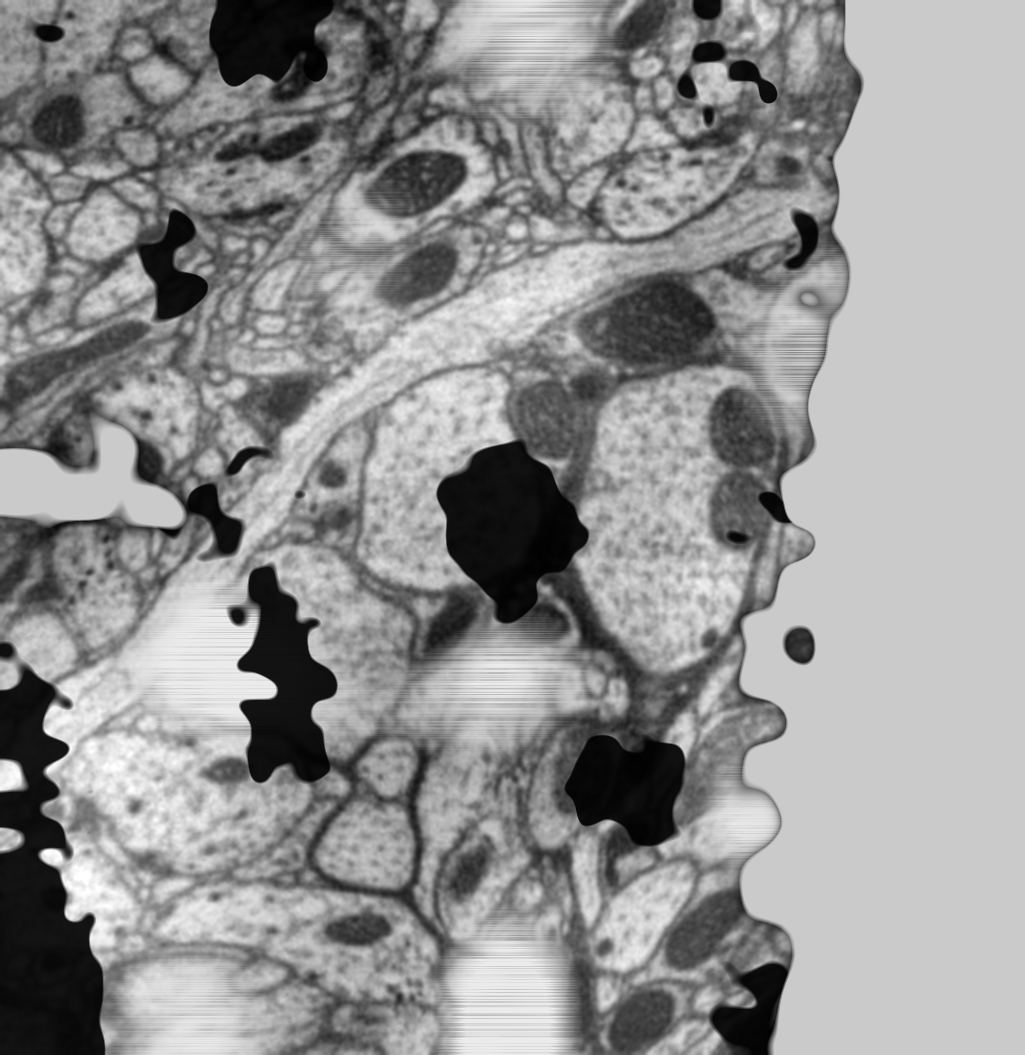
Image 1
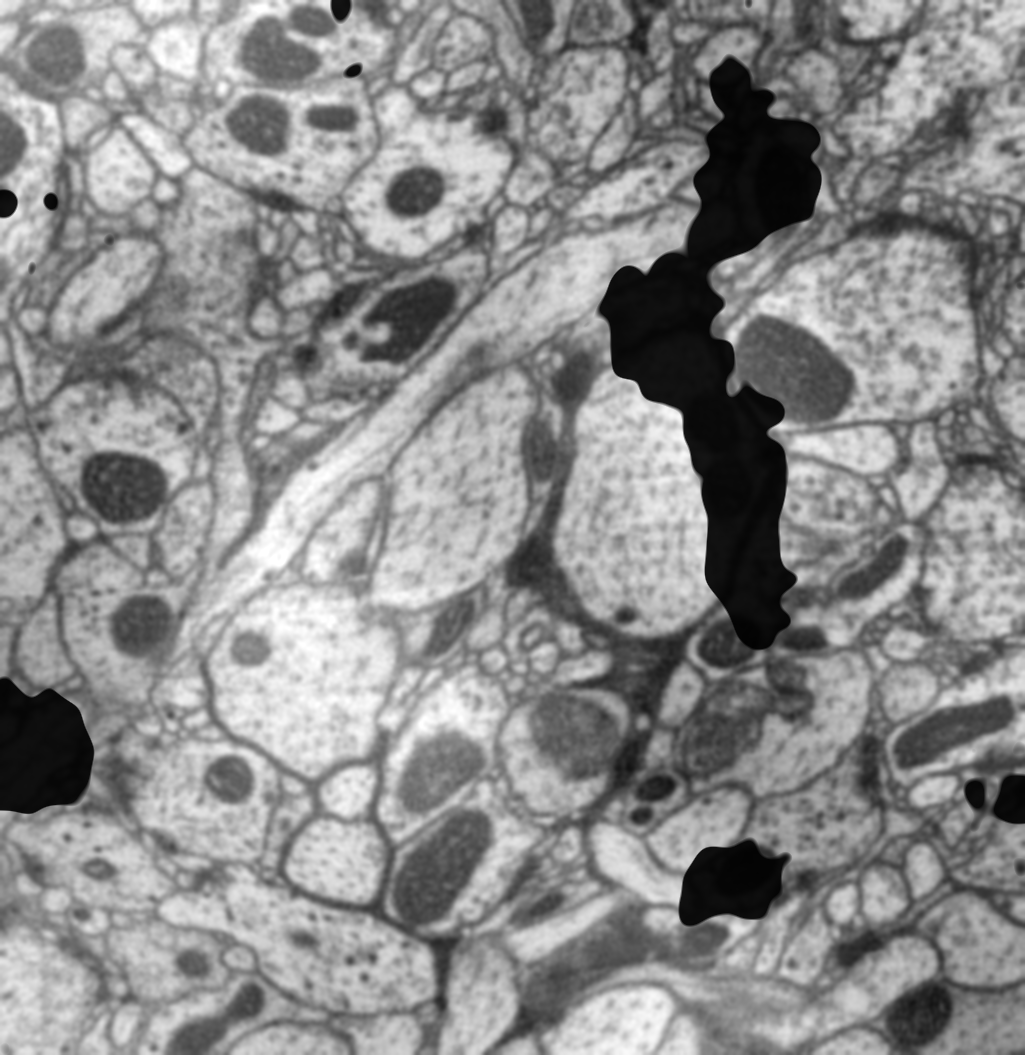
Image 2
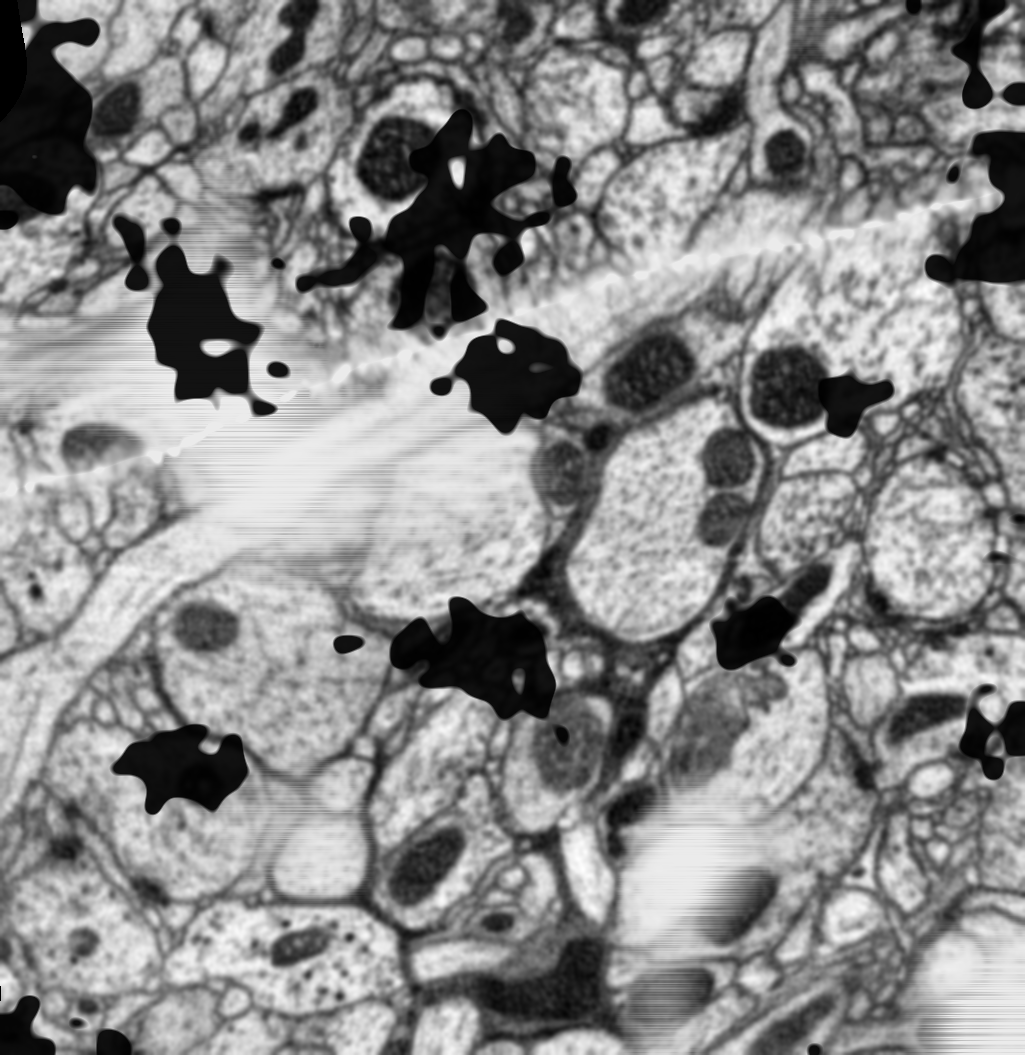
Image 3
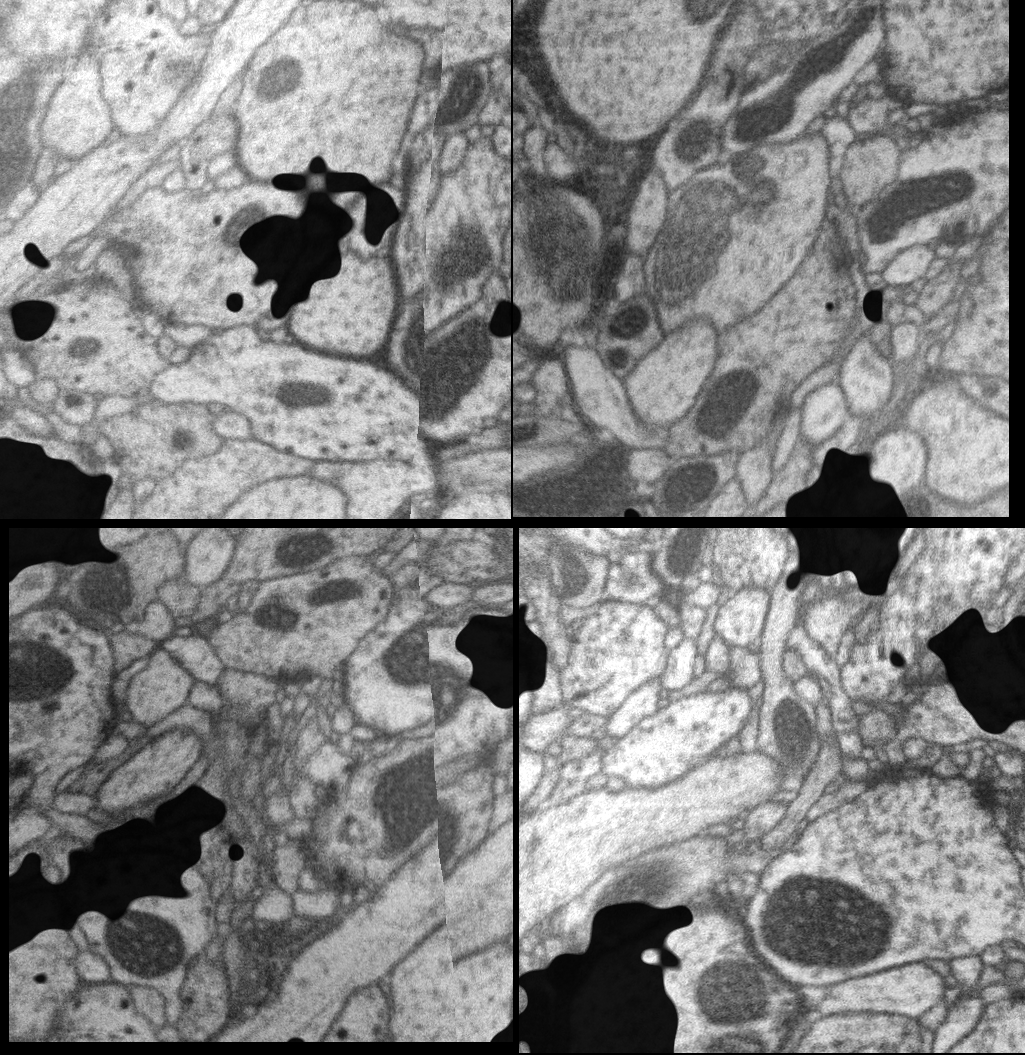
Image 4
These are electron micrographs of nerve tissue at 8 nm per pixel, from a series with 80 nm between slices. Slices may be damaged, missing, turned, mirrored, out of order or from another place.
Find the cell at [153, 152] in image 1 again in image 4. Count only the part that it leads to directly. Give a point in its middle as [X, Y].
[179, 597]

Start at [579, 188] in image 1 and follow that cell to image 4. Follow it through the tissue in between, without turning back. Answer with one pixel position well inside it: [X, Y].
[645, 700]

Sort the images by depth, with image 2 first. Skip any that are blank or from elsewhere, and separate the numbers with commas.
2, 4, 3, 1

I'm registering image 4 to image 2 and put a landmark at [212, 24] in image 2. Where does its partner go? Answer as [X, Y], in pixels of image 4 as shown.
[239, 533]

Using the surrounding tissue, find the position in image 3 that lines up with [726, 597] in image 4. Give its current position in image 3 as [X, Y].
[703, 36]

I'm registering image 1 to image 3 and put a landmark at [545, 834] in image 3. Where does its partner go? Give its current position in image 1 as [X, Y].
[561, 852]

